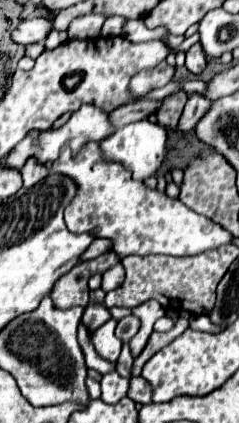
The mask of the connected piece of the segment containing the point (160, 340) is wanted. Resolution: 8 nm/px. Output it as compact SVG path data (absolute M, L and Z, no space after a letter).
M180 319L170 331L166 331L166 333L158 333L158 331L152 331L152 335L150 335L150 339L148 339L148 343L146 343L146 347L144 347L144 351L134 359L134 369L132 369L132 375L140 375L140 369L142 369L142 365L144 365L144 361L148 361L152 355L154 355L154 351L158 351L158 349L162 349L166 343L170 343L172 339L176 339L184 329L188 327L188 323L186 323L186 319Z

